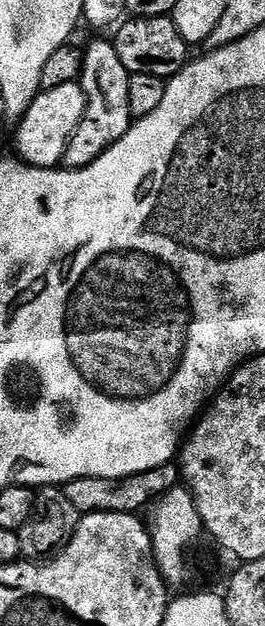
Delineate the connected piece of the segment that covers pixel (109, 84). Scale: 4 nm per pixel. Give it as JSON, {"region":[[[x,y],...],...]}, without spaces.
{"region":[[[108,38],[97,39],[83,51],[83,69],[80,84],[85,94],[85,117],[69,138],[65,150],[64,166],[74,171],[80,167],[91,165],[111,145],[115,145],[129,132],[135,120],[131,113],[131,105],[127,101],[127,85],[130,73],[119,61],[119,53]]]}

